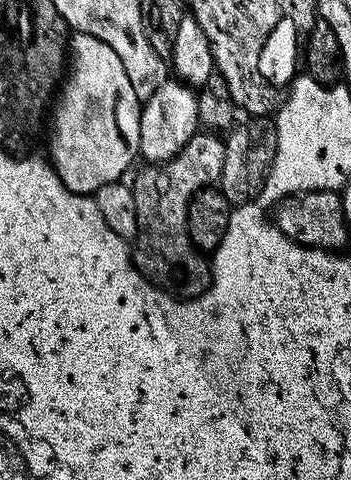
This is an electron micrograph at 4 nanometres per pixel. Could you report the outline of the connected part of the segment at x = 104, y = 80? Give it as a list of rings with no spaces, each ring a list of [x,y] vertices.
[[[79,32],[72,37],[71,67],[64,84],[51,112],[51,163],[67,190],[95,194],[103,186],[121,180],[124,172],[132,166],[133,159],[138,159],[143,104],[135,90],[131,90],[131,82],[127,78],[127,70],[123,70],[123,62],[119,62],[119,54],[90,32]]]

